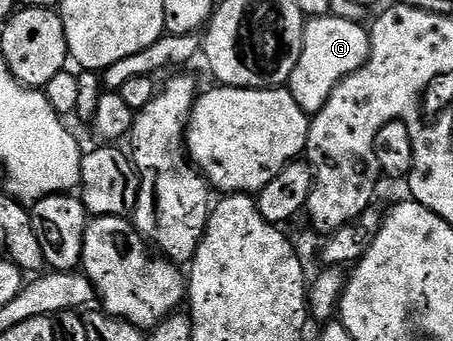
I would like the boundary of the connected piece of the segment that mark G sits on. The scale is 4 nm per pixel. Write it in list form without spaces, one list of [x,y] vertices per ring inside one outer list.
[[[325,16],[310,18],[303,27],[303,50],[301,59],[297,59],[297,67],[293,67],[293,75],[289,82],[289,88],[293,99],[304,109],[308,115],[314,115],[325,107],[329,95],[349,75],[353,75],[369,59],[371,54],[371,34],[366,24],[341,19],[340,17]]]

